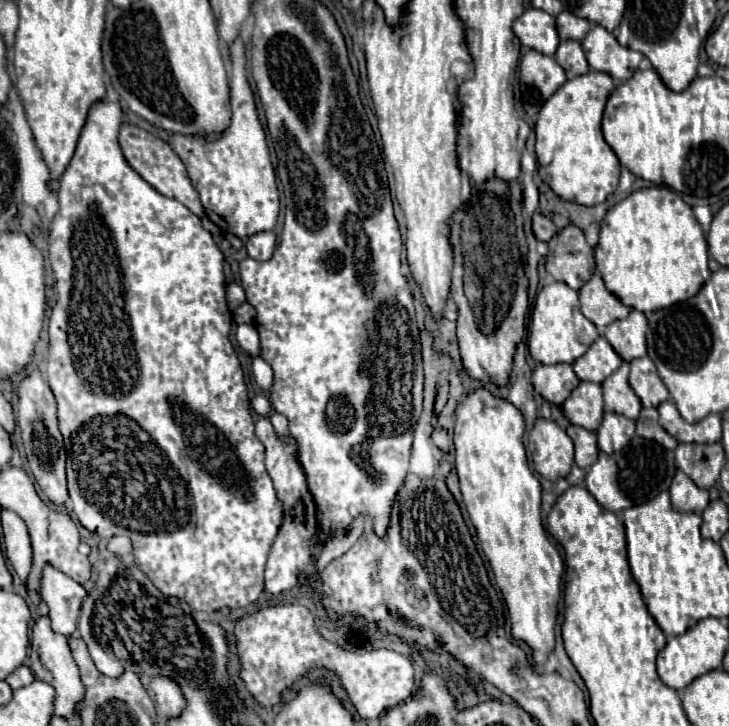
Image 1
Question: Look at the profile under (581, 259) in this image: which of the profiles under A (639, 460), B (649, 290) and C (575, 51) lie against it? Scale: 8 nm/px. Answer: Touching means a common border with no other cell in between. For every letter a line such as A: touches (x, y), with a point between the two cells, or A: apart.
A: apart
B: touches (594, 260)
C: apart

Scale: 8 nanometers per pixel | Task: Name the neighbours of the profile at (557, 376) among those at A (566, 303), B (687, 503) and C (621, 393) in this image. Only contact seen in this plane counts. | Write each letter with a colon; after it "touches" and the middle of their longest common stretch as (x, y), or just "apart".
A: touches (554, 363)
B: apart
C: apart

